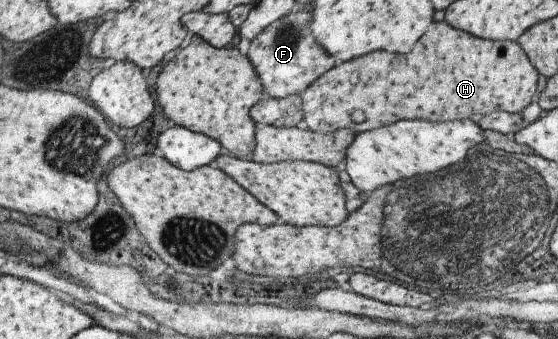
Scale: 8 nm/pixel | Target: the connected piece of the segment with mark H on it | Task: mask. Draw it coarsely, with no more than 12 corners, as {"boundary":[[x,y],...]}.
{"boundary":[[432,21],[408,54],[336,63],[311,131],[464,120],[534,102],[516,41]]}

